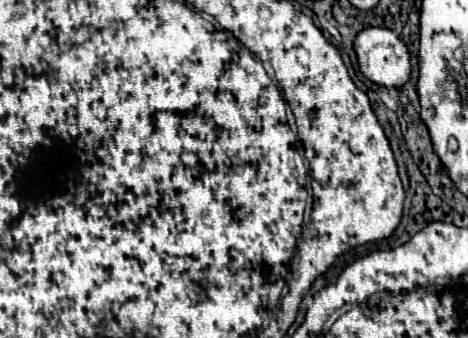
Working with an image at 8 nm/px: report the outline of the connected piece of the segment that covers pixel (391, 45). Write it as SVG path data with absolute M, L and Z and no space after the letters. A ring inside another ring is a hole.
M365 28L355 36L355 52L359 58L359 68L363 76L367 76L371 82L385 86L385 88L401 88L411 78L411 54L409 48L403 44L403 40L389 28Z

